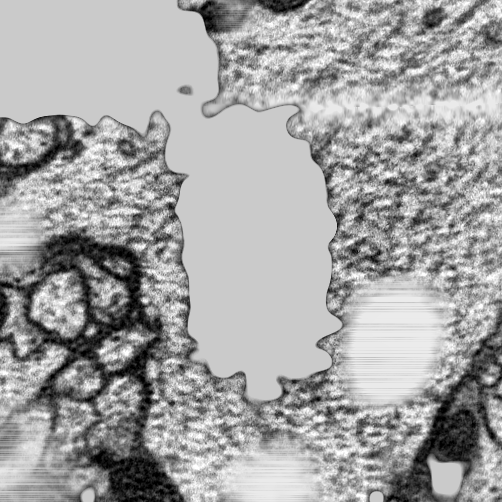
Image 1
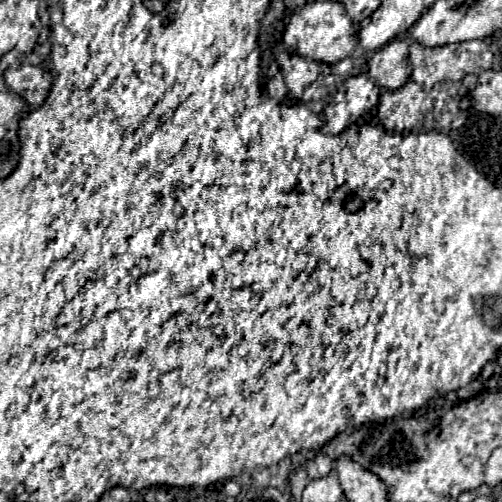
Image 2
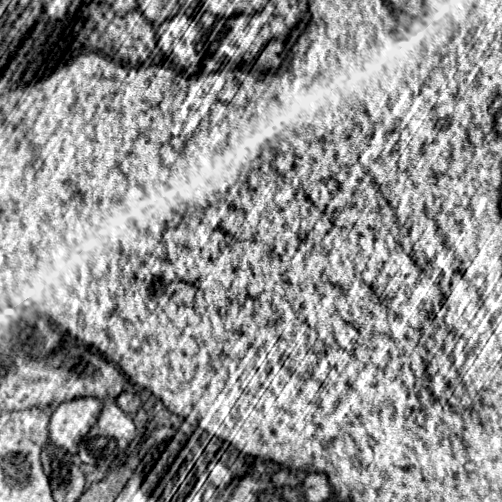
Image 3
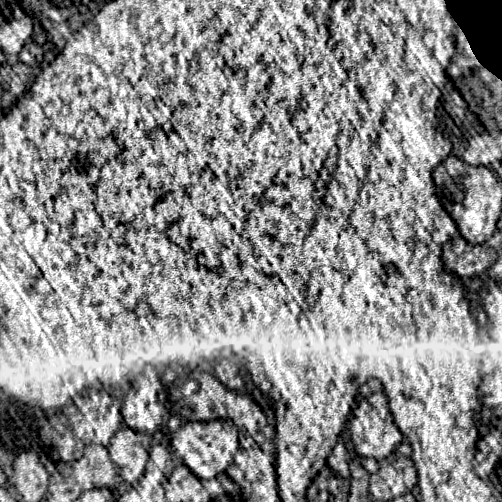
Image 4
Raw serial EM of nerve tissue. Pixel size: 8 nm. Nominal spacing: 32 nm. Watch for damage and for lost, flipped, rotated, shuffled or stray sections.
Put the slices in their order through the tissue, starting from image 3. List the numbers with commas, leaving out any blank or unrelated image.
3, 4, 1, 2

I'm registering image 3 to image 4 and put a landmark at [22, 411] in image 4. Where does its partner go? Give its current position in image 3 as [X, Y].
[59, 58]

